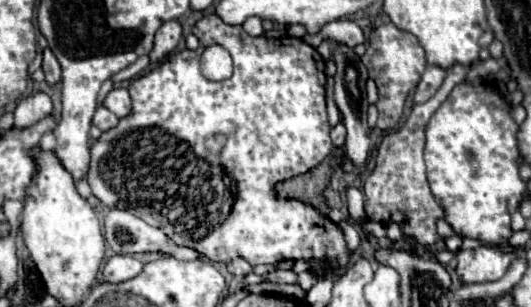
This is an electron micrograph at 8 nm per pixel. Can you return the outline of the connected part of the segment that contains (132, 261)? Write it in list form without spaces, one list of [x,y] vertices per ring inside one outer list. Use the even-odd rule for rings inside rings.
[[[113,256],[109,258],[109,262],[103,268],[103,278],[105,282],[125,282],[131,280],[133,276],[139,276],[143,268],[143,262],[135,256]]]

